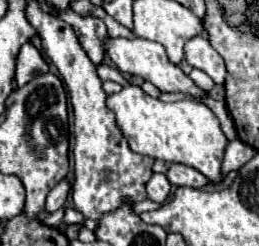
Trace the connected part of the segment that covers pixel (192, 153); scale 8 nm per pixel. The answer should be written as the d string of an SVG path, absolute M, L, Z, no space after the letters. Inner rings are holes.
M123 85L119 93L107 95L107 107L113 111L123 137L129 141L131 151L161 159L167 163L183 163L201 171L209 181L221 181L221 161L227 137L221 131L219 119L213 111L191 99L179 103L165 103L149 97L139 85Z

